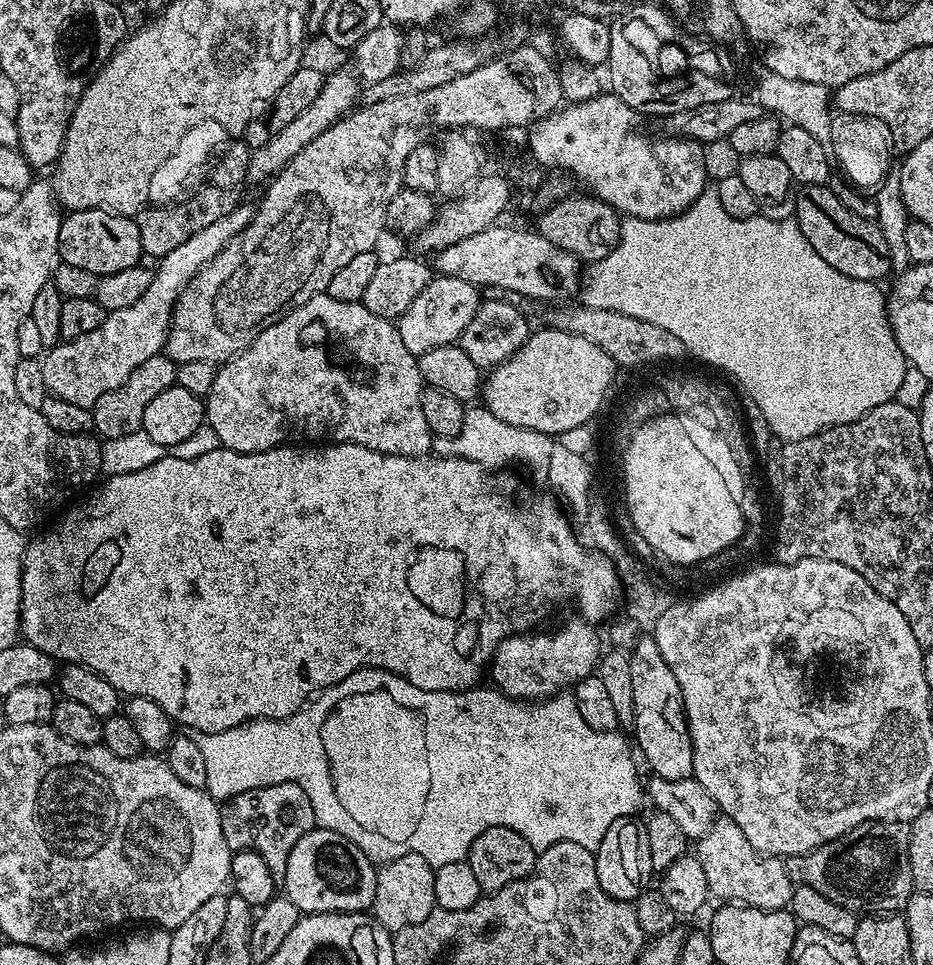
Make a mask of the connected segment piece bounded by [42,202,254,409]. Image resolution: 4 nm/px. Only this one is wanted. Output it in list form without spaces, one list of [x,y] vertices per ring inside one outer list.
[[[237,203],[226,218],[218,218],[218,222],[198,230],[198,234],[186,238],[182,246],[170,250],[170,254],[159,257],[155,265],[150,290],[134,302],[134,306],[126,306],[122,310],[107,313],[98,326],[98,330],[90,330],[90,334],[82,334],[82,338],[65,340],[55,348],[47,349],[43,357],[44,377],[49,393],[63,400],[74,402],[74,406],[91,408],[106,390],[114,390],[114,386],[122,386],[130,374],[146,358],[154,358],[164,351],[164,343],[168,337],[168,327],[172,324],[172,309],[176,300],[187,284],[219,254],[244,227],[252,221],[253,205]]]

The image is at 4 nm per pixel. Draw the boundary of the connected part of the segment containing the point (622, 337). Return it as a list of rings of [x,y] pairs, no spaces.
[[[575,305],[576,308],[558,310],[551,314],[549,323],[551,327],[561,329],[563,332],[576,333],[586,338],[609,354],[615,363],[624,369],[642,366],[660,360],[676,360],[687,355],[687,348],[670,330],[654,323],[642,322],[630,315],[618,314],[617,311],[598,310],[594,307]]]

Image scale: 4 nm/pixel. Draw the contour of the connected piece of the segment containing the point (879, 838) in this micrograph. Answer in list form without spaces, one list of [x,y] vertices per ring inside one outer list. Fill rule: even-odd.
[[[873,820],[809,852],[784,860],[793,885],[814,886],[830,902],[857,914],[900,914],[914,891],[908,857],[908,824],[903,820]]]

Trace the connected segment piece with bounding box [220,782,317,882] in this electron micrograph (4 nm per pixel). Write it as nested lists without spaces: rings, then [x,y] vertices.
[[[294,782],[262,786],[258,790],[246,790],[246,794],[231,796],[223,801],[220,817],[228,847],[262,854],[277,882],[286,878],[286,862],[290,862],[290,850],[294,850],[298,838],[317,827],[310,798],[306,798],[306,791]]]

